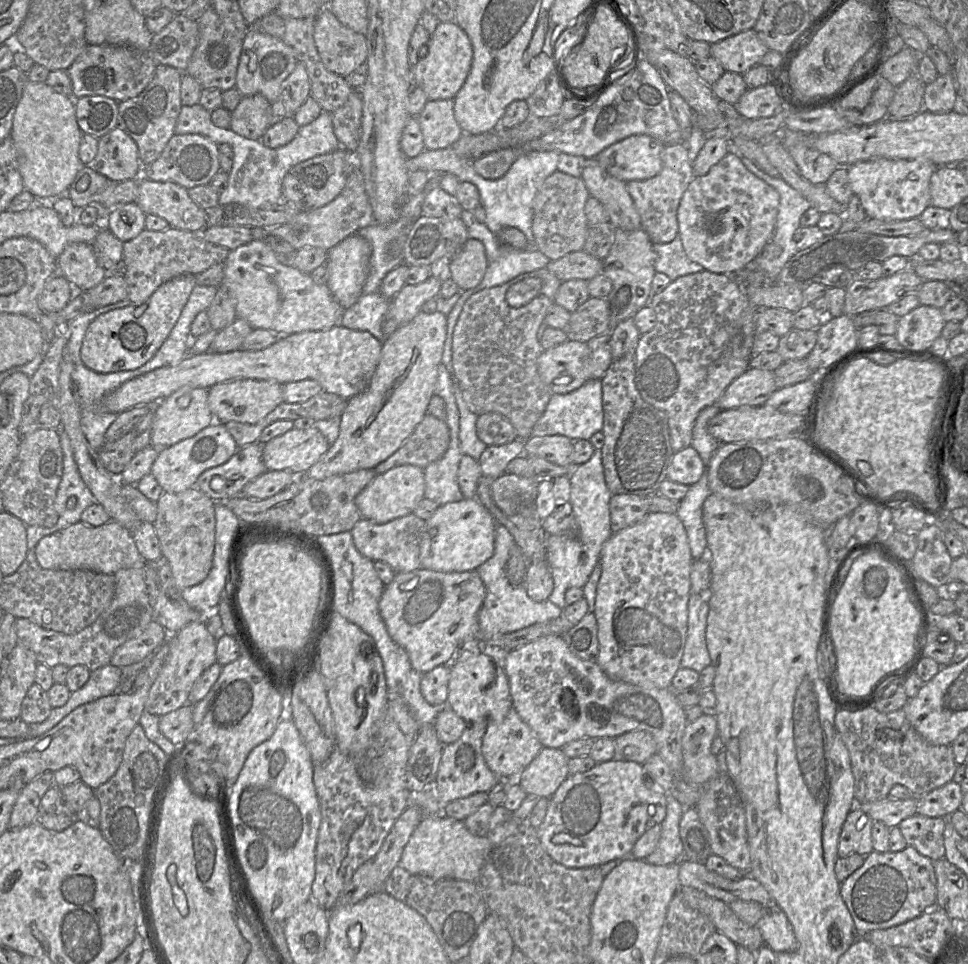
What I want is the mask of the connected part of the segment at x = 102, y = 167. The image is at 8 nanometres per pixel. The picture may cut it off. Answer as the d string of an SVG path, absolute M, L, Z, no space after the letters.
M119 127L99 138L97 154L88 165L114 182L142 177L137 144Z

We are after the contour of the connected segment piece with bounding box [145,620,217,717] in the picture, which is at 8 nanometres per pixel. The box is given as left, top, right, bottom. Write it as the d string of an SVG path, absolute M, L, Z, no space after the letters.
M201 620L187 624L176 634L168 634L168 647L167 657L145 703L145 711L159 717L187 704L195 681L207 668L217 662L217 640Z

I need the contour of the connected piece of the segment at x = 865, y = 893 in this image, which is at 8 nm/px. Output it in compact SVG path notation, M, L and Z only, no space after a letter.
M907 846L899 852L873 850L863 865L840 883L840 894L853 919L857 936L912 920L936 906L933 861Z

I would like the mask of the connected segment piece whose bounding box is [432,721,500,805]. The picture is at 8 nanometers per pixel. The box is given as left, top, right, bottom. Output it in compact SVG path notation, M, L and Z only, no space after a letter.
M487 721L466 722L466 727L461 737L454 743L443 746L435 784L432 787L442 805L477 792L488 793L500 780L487 766L481 751L487 724Z

